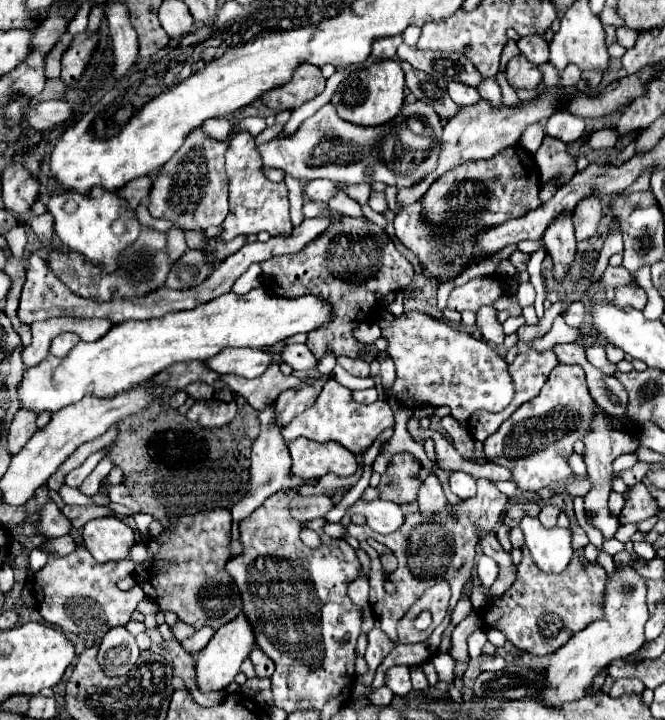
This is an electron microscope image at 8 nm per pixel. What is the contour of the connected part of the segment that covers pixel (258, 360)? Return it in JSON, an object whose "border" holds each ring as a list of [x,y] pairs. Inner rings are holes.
{"border":[[[225,348],[221,356],[213,356],[205,366],[217,374],[237,374],[243,378],[261,376],[271,364],[271,356],[257,348]]]}

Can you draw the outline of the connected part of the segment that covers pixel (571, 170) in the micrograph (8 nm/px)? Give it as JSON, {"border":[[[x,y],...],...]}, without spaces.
{"border":[[[545,136],[541,148],[535,152],[535,162],[539,168],[539,176],[543,182],[551,182],[557,188],[567,184],[571,176],[577,172],[575,158],[567,152],[567,146],[561,140]]]}

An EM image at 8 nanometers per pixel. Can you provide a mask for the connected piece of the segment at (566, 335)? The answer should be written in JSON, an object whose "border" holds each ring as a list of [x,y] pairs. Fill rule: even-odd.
{"border":[[[557,316],[557,320],[553,322],[553,328],[549,330],[549,334],[545,338],[539,338],[535,340],[531,346],[519,342],[519,352],[525,352],[527,348],[535,348],[535,350],[547,350],[547,348],[553,348],[557,344],[567,344],[567,342],[575,342],[579,338],[579,330],[577,328],[571,328],[565,324],[563,316]]]}

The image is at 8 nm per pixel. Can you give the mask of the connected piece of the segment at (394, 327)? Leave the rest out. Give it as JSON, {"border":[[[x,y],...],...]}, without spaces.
{"border":[[[417,310],[405,312],[398,317],[389,312],[381,312],[381,320],[377,324],[381,328],[381,338],[385,338],[389,344],[387,354],[393,358],[397,372],[391,390],[385,390],[387,400],[397,400],[407,408],[449,406],[451,416],[459,422],[469,420],[469,416],[481,408],[489,412],[501,412],[513,400],[513,382],[507,372],[507,362],[489,344],[477,340],[471,332]]]}

